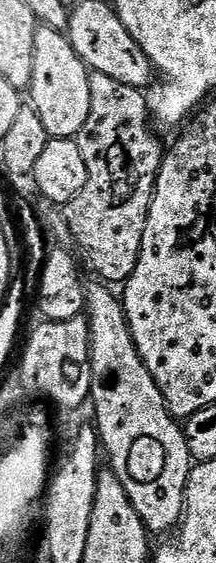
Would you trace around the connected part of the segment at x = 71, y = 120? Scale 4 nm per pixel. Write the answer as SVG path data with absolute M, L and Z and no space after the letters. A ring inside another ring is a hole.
M44 27L38 28L34 47L31 83L27 90L27 97L30 97L28 100L39 115L43 127L47 127L50 138L76 138L91 111L90 70L85 68L79 55L75 55L65 33Z

